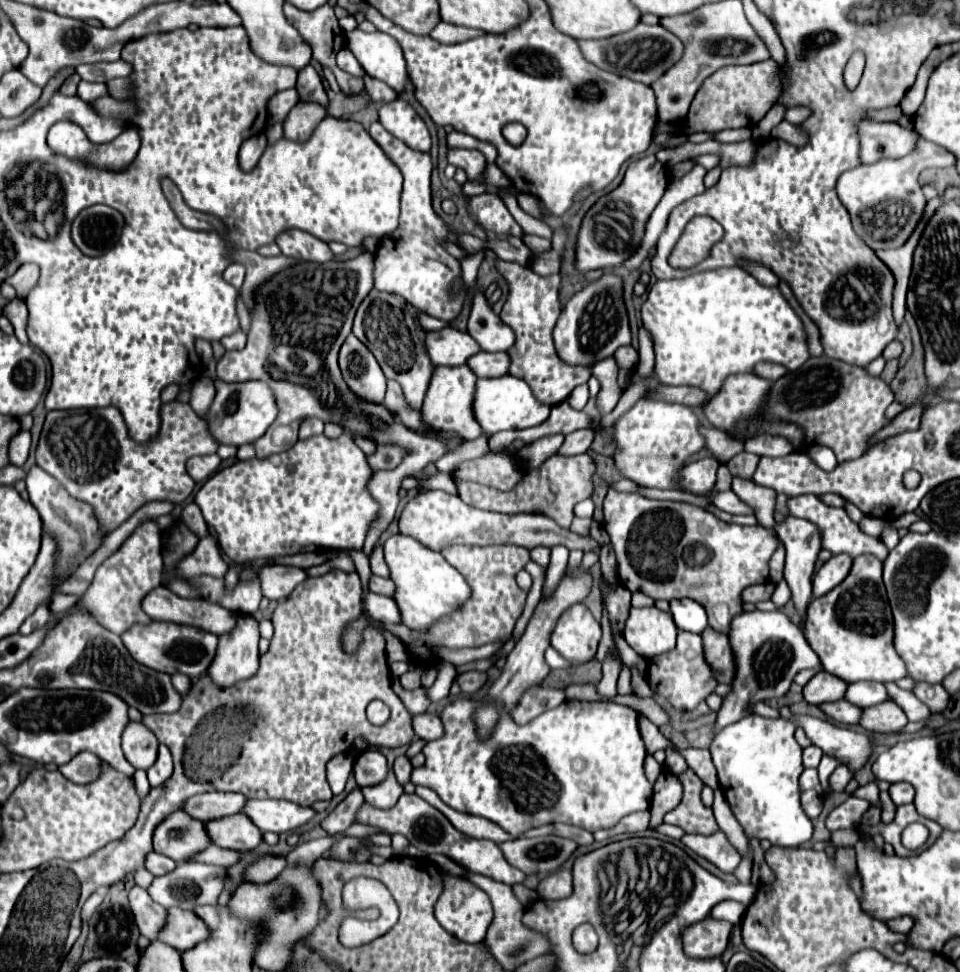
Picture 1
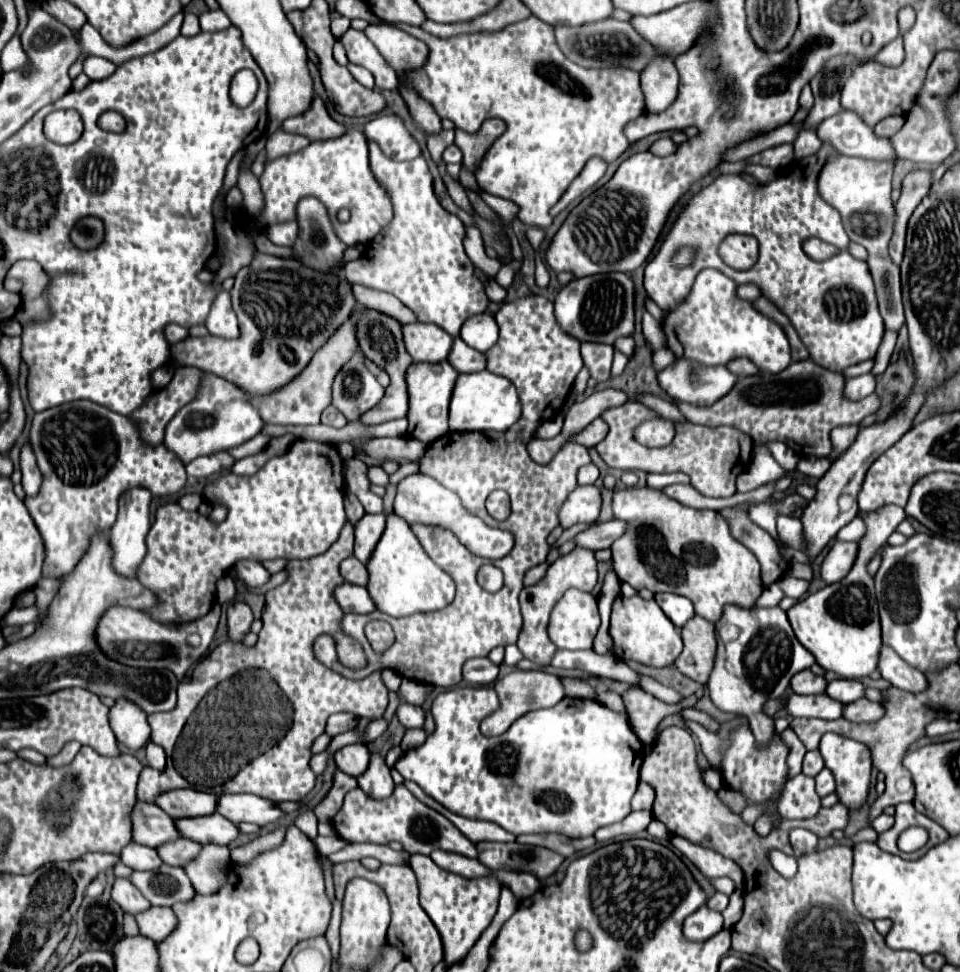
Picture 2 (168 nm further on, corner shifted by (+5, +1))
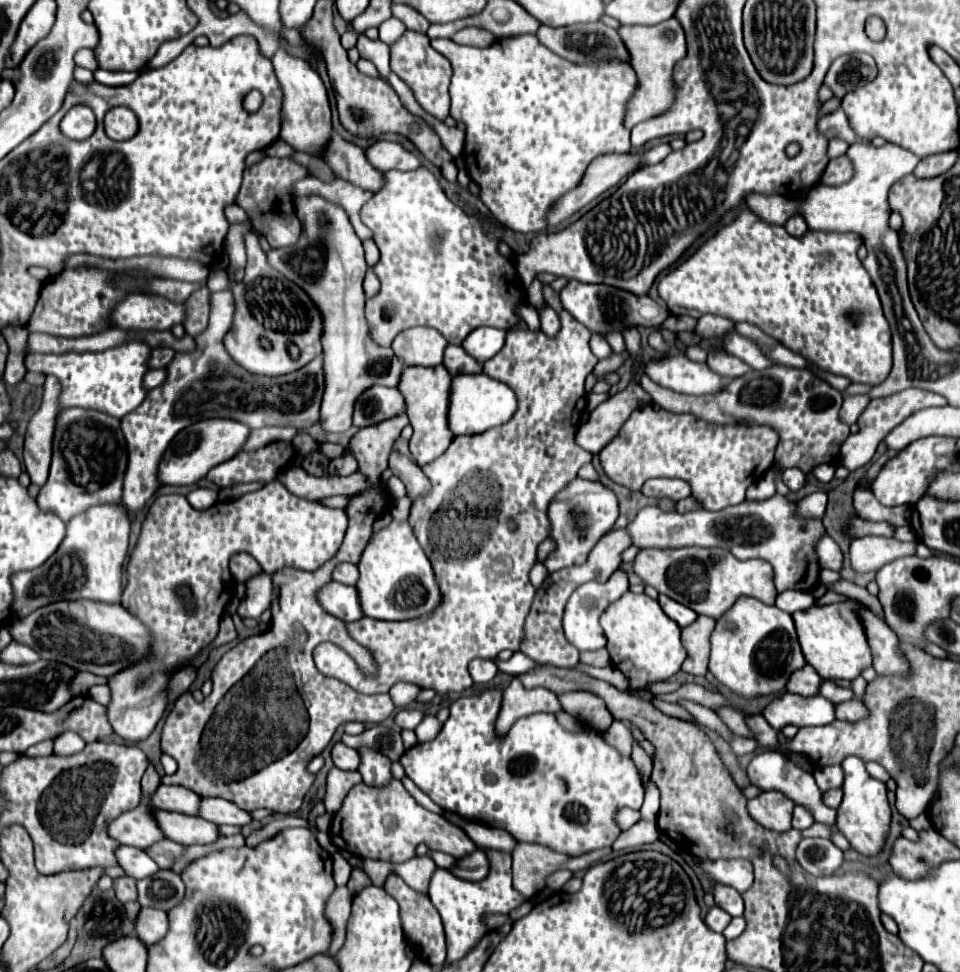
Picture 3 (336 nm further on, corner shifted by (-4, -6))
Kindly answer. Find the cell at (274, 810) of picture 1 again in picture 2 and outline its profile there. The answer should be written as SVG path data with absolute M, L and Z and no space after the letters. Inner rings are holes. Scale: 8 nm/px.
M223 794L217 798L217 812L233 824L251 822L257 826L277 822L283 812L269 800L251 794Z

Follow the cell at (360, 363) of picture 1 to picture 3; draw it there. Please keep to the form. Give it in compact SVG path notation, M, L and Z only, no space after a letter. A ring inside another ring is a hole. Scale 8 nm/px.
M368 387L354 407L354 425L368 427L376 425L388 417L398 415L404 409L404 397L398 389L390 387Z

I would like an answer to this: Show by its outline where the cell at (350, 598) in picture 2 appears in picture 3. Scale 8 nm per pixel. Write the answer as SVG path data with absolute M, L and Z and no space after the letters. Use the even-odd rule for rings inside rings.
M332 581L320 589L318 601L322 603L324 611L328 611L330 615L336 615L342 621L350 623L364 617L362 607L360 607L360 597L354 587Z

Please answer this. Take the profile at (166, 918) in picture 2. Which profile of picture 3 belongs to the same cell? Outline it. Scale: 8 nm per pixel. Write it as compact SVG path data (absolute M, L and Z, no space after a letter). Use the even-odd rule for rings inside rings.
M142 907L136 919L136 933L144 945L158 943L168 933L168 913L160 909Z

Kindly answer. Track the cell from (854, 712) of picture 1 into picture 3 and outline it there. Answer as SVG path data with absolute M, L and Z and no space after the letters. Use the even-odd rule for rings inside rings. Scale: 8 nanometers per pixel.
M784 693L776 697L762 713L770 727L776 731L784 729L786 725L808 727L808 725L828 725L836 719L834 703L824 699L822 695L816 697L800 697L794 693Z

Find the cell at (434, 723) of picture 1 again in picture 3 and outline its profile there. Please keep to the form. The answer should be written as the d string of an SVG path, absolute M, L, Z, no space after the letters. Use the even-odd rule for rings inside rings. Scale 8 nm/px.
M402 709L396 715L396 725L400 725L402 729L414 729L422 723L422 719L424 719L424 713L420 709Z

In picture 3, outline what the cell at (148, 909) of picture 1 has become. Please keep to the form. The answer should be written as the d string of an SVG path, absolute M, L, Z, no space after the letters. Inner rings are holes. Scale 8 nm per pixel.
M132 877L116 879L116 895L118 895L120 903L136 901L138 899L138 895L136 895L136 879L132 879Z

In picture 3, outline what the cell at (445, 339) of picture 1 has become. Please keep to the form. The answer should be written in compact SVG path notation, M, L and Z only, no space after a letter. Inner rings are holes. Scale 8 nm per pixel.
M412 327L402 331L394 343L394 353L406 361L406 365L436 367L444 361L444 351L448 341L430 327Z

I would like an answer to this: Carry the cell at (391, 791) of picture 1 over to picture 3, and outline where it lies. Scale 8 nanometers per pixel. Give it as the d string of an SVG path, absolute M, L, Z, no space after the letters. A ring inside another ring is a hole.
M364 747L360 749L360 757L362 757L362 763L358 771L366 785L386 787L392 781L392 771L390 771L392 761L386 755L380 755L378 751Z

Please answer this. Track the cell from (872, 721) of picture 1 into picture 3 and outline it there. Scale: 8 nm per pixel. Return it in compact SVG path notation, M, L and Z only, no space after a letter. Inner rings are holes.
M850 699L846 703L836 705L836 719L856 723L856 721L862 721L866 717L868 717L868 707L864 707L864 703L858 699Z

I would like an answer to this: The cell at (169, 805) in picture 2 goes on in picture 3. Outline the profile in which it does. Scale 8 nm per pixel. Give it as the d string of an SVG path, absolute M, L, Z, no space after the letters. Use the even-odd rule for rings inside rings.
M160 785L152 797L154 807L164 811L184 813L184 815L198 815L200 801L202 801L200 795L176 785Z

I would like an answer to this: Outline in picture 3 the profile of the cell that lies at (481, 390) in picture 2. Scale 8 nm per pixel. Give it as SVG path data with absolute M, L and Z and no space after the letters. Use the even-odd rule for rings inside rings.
M486 373L476 375L456 375L452 379L452 393L450 393L450 409L448 409L448 427L454 435L476 435L484 433L490 427L498 427L508 423L512 419L512 413L516 413L518 399L514 391L504 385L502 381L496 381L488 377Z

